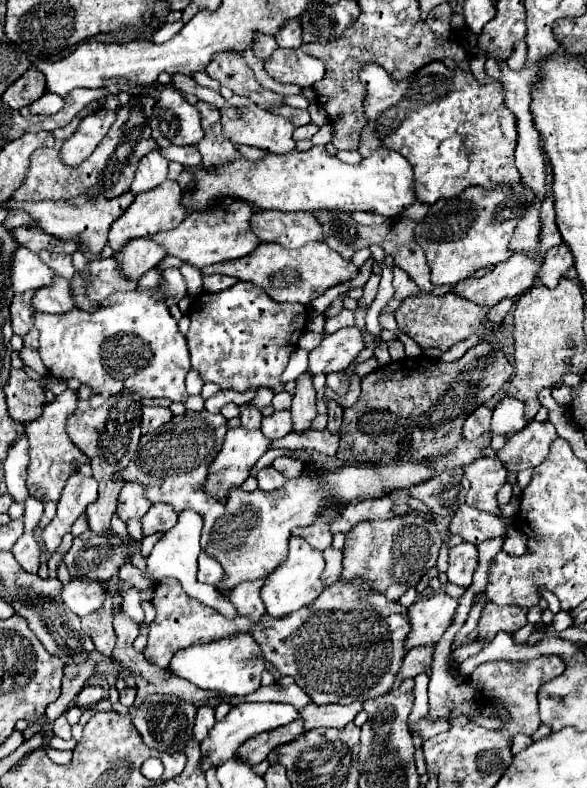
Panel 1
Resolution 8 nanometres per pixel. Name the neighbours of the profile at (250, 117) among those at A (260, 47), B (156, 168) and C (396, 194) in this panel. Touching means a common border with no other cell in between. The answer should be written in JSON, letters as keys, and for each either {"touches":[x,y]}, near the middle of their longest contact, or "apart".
{"A":"apart","B":"apart","C":{"touches":[280,153]}}

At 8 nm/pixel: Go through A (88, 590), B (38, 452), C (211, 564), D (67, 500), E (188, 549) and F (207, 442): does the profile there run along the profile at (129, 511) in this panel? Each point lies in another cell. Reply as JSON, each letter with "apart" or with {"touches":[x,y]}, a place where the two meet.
{"A":"apart","B":"apart","C":"apart","D":"apart","E":"apart","F":{"touches":[145,489]}}

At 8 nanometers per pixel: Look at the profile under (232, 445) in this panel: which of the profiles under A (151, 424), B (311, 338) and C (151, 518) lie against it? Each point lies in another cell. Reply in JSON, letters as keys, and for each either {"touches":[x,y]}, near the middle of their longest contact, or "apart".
{"A":"apart","B":"apart","C":"apart"}

